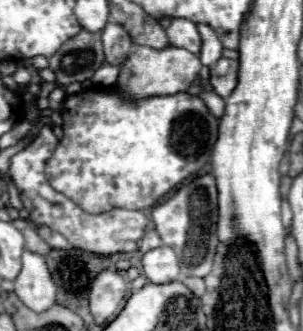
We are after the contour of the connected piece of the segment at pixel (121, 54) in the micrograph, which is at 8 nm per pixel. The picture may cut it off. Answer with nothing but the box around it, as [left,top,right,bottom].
[102,23,132,65]

